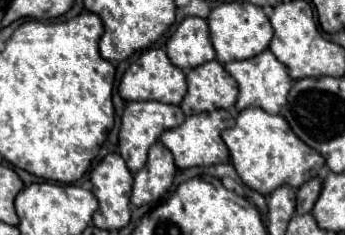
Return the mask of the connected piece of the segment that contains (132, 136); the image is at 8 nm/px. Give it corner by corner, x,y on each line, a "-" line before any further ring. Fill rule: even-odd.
139,101
139,103
127,103
125,111
121,115
121,131
119,131
119,153
123,155
127,167
135,173
139,171
147,161
149,147
159,139
159,135
167,129
179,127
183,123
185,115
179,105
167,105
159,101

